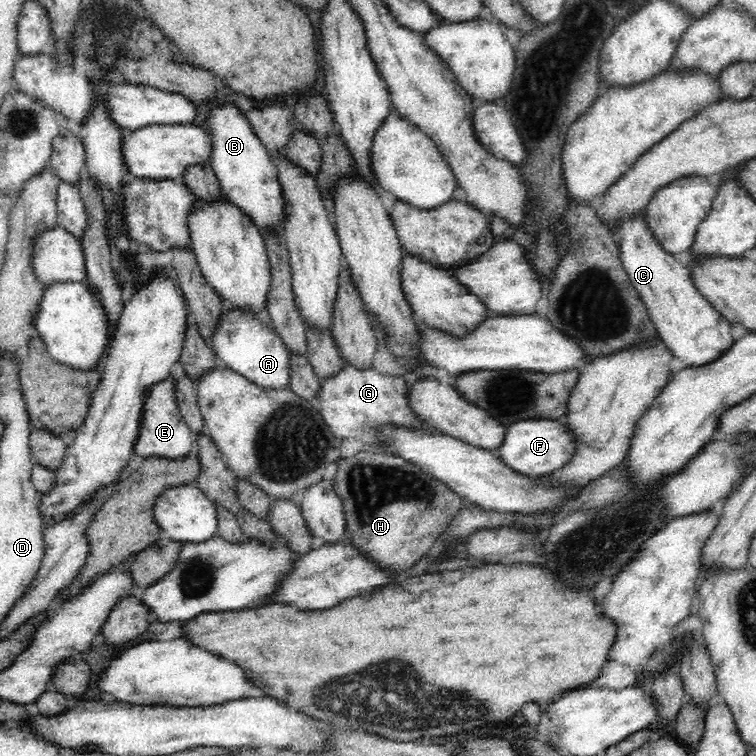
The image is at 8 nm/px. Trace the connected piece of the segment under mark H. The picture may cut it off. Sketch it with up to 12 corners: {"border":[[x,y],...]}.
{"border":[[380,450],[332,481],[350,542],[385,570],[434,546],[462,496]]}

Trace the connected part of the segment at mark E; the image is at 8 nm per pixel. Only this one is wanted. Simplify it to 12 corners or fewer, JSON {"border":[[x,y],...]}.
{"border":[[174,377],[150,387],[134,450],[180,460],[192,450]]}

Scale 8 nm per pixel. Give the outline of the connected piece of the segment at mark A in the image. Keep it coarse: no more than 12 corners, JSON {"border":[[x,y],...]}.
{"border":[[225,303],[210,336],[221,366],[288,387],[290,351],[265,315]]}

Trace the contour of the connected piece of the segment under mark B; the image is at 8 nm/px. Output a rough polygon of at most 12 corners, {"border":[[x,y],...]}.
{"border":[[230,104],[212,106],[210,164],[180,179],[196,200],[232,199],[283,233],[271,154]]}

